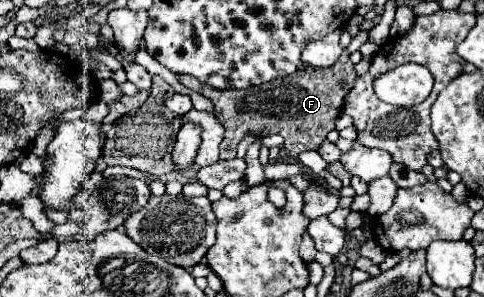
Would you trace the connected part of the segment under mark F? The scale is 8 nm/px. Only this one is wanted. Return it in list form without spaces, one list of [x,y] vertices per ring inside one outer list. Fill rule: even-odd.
[[[343,51],[339,61],[333,67],[319,69],[305,65],[297,73],[289,77],[281,77],[263,85],[255,85],[243,91],[217,91],[213,87],[205,87],[199,79],[191,75],[179,75],[179,81],[197,91],[207,95],[215,105],[215,115],[225,127],[225,139],[221,143],[221,159],[231,159],[237,155],[237,145],[245,135],[265,137],[277,133],[285,139],[285,153],[297,157],[307,149],[319,149],[323,139],[331,129],[335,129],[335,119],[341,113],[343,99],[347,91],[353,89],[357,79],[355,67],[349,59],[349,53]]]

